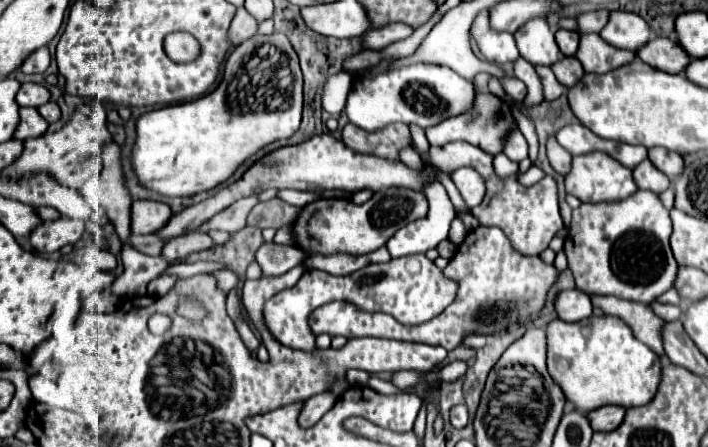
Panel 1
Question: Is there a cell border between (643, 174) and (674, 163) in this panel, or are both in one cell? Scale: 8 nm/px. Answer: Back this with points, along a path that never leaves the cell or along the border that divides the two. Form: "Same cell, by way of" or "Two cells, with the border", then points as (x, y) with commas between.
Two cells, with the border (648, 158), (659, 171), (665, 173), (672, 180)

